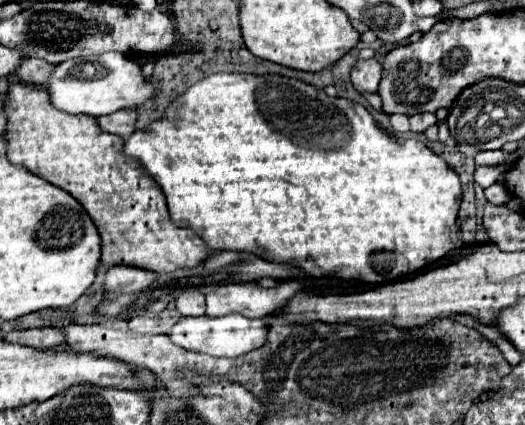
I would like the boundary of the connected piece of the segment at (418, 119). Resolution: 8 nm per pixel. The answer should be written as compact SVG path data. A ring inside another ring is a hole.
M413 114L409 118L409 122L411 122L413 132L425 132L429 126L433 126L437 122L437 118L435 118L435 114Z

